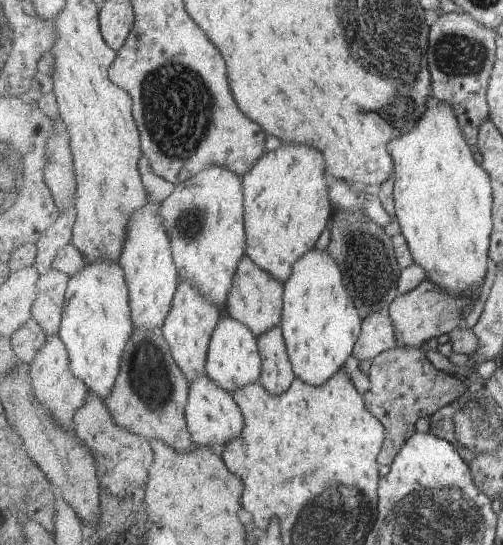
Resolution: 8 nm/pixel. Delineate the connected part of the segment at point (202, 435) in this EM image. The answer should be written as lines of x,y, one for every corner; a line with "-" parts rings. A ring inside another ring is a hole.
201,375
190,383
186,419
192,440
197,446
223,446
237,438
243,430
244,414
234,393
222,389
209,375

